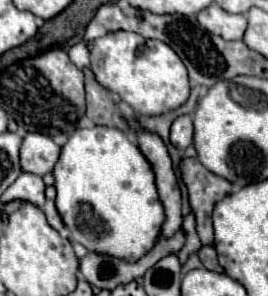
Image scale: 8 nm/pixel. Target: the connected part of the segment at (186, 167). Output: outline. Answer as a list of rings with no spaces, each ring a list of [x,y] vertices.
[[[182,157],[180,177],[188,189],[188,201],[196,215],[196,233],[202,245],[214,243],[212,231],[212,209],[214,203],[232,191],[232,183],[224,177],[210,173],[198,159]]]

